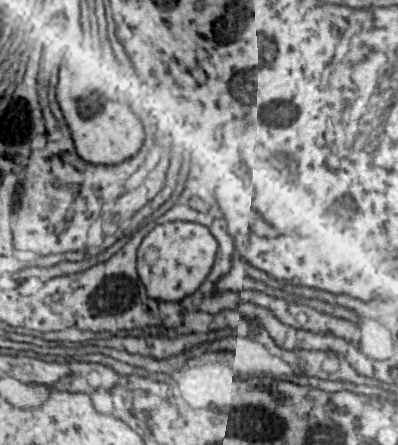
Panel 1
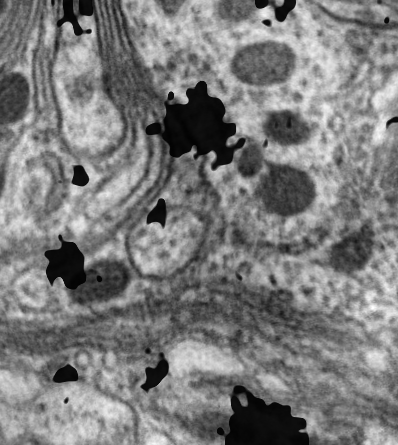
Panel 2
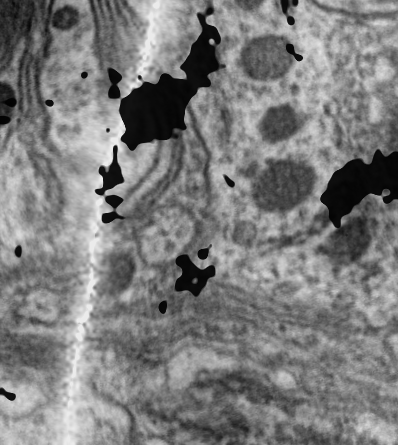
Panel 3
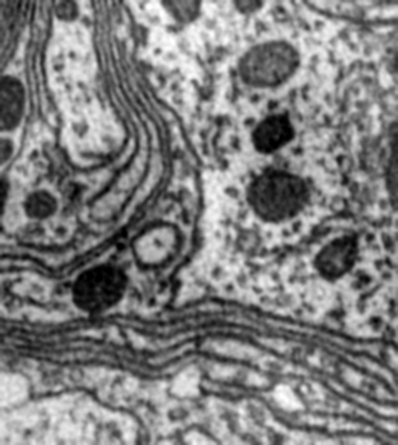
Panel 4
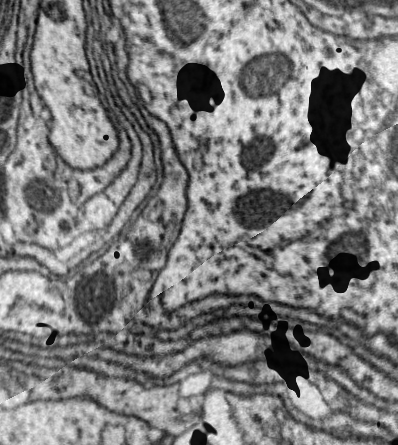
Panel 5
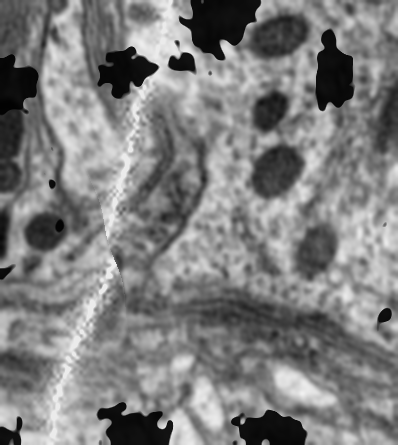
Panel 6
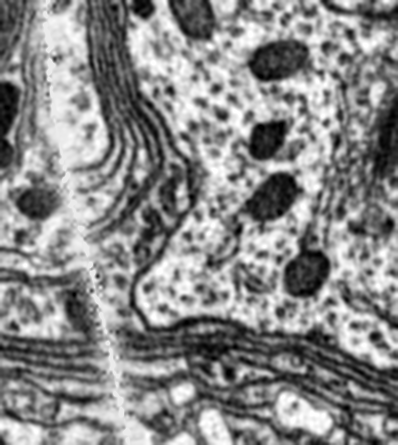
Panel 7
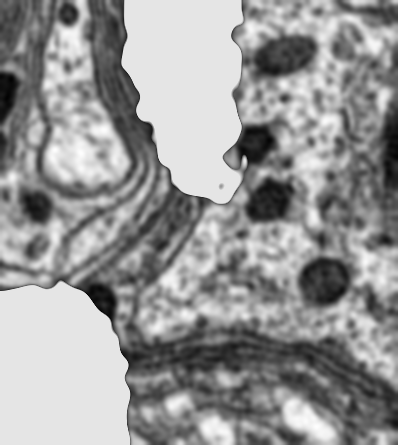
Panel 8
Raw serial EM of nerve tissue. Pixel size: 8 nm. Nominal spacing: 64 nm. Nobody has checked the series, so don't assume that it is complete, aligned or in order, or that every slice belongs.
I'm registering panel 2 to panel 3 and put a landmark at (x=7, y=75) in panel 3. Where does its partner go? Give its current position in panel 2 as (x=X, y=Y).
(x=20, y=66)

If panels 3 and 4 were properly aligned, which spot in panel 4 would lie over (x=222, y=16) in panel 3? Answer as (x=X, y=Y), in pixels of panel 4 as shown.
(x=216, y=27)

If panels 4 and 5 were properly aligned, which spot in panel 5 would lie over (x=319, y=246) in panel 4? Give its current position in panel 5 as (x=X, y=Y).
(x=333, y=233)

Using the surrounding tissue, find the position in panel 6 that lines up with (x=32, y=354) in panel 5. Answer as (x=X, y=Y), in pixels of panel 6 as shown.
(x=47, y=371)

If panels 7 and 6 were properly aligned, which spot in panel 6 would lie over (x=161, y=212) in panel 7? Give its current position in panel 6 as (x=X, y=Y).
(x=176, y=195)

